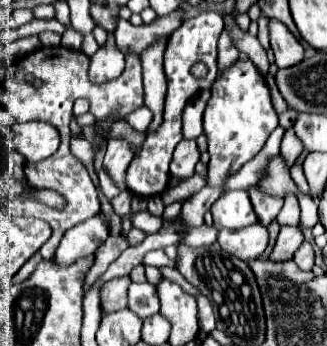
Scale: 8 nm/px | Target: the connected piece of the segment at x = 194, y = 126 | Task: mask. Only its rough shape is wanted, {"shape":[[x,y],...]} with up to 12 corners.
{"shape":[[209,91],[199,93],[183,113],[183,139],[203,133]]}

